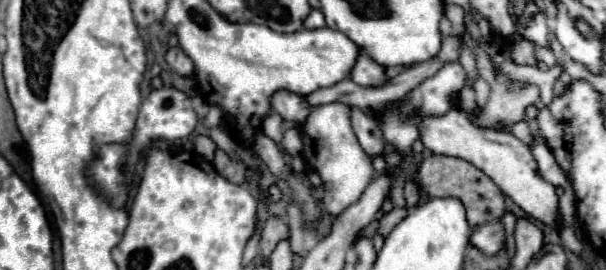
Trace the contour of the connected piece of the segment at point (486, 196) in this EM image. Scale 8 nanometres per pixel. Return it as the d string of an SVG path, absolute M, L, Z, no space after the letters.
M428 155L422 165L420 165L420 185L424 187L428 199L446 199L446 197L456 197L464 203L466 207L466 217L468 217L468 225L470 231L474 231L476 227L494 221L494 219L502 219L502 215L506 213L506 203L504 203L504 193L498 189L498 185L486 177L480 169L476 169L472 163L458 159L458 157L446 157L446 155Z

